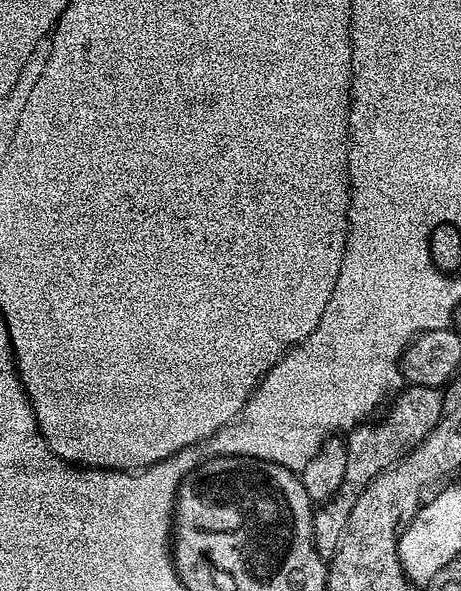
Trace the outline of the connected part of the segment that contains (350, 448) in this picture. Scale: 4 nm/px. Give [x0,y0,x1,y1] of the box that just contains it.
[313,384,445,562]

